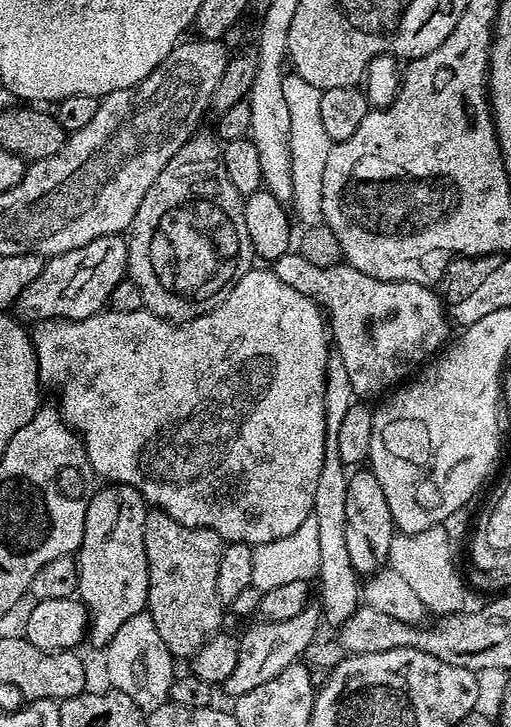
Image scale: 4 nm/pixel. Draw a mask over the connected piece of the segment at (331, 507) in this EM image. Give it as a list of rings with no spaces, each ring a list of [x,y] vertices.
[[[335,350],[329,351],[326,362],[326,382],[324,383],[324,409],[326,410],[326,450],[322,458],[322,474],[318,478],[318,490],[314,490],[314,506],[312,511],[318,522],[318,580],[320,576],[320,601],[319,607],[322,609],[322,616],[333,626],[339,626],[354,614],[356,608],[362,604],[362,580],[354,570],[350,562],[350,553],[346,551],[346,486],[348,485],[349,473],[338,458],[338,430],[342,427],[342,417],[350,411],[350,406],[354,402],[354,393],[350,386],[350,373],[346,371],[346,365],[342,363],[342,354]]]

